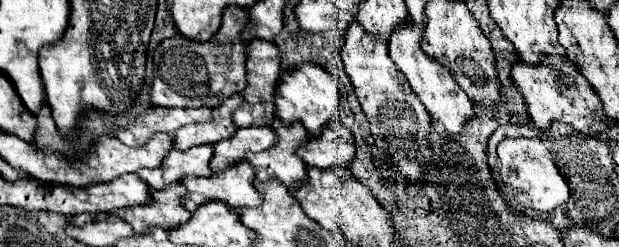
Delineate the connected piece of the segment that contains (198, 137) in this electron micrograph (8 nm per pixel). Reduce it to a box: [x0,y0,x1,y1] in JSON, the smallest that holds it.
[174,94,242,150]

